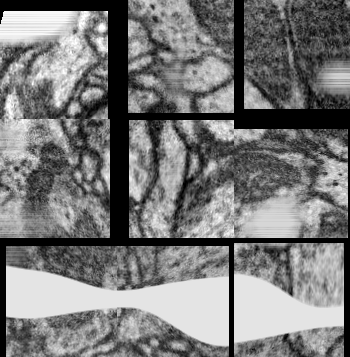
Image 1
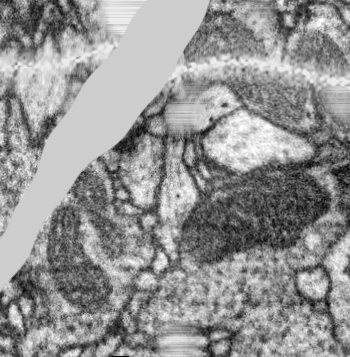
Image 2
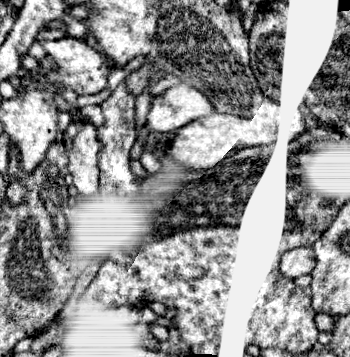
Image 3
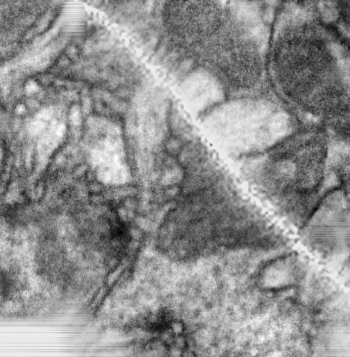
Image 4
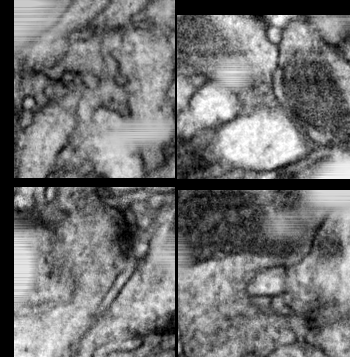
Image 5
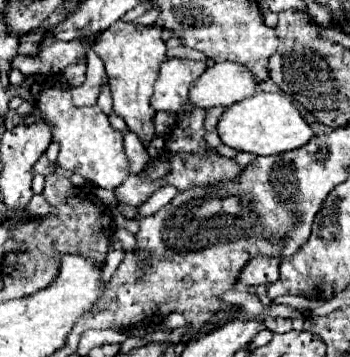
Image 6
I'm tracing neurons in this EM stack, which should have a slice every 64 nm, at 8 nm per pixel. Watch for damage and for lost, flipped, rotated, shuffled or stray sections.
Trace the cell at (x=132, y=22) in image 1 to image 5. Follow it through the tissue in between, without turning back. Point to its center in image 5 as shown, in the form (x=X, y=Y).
(x=88, y=53)

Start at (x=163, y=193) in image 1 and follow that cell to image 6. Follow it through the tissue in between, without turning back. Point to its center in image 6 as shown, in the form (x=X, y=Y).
(x=132, y=55)

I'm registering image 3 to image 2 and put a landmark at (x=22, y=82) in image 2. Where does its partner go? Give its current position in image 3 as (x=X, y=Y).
(x=11, y=105)

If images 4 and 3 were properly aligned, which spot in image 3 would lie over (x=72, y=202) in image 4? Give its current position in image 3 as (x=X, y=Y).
(x=53, y=206)

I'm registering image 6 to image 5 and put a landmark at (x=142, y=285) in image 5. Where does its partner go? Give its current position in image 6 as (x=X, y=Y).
(x=128, y=277)

